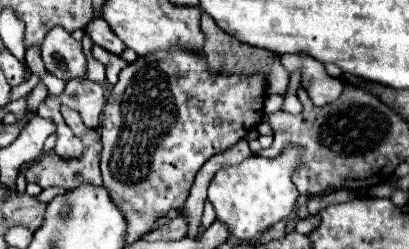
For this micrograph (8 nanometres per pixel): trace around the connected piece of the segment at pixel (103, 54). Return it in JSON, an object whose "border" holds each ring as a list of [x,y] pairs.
{"border":[[[93,46],[93,56],[95,56],[101,64],[105,64],[105,70],[107,70],[107,82],[109,82],[109,84],[115,84],[119,72],[127,66],[127,62],[125,62],[121,56],[115,56],[115,54],[103,50],[101,46]]]}

